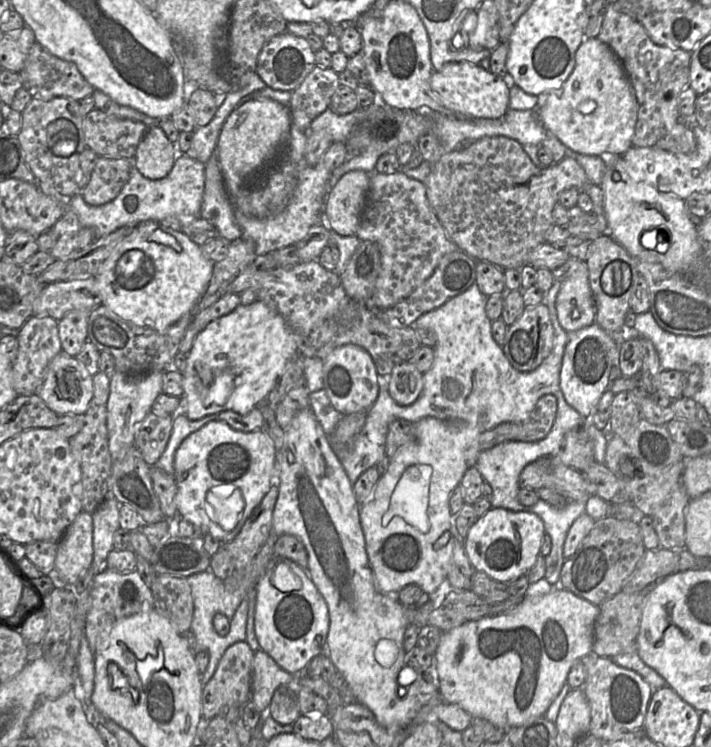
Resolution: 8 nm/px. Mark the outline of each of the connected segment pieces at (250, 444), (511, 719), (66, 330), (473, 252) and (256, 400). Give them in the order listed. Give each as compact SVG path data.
M210 421L191 433L182 441L174 456L178 517L192 523L202 535L209 534L221 543L231 542L270 490L271 477L278 470L276 452L272 439L262 430L241 432L224 421Z
M553 585L553 589L549 593L525 597L517 607L506 613L487 615L477 620L470 620L448 631L442 632L437 649L434 653L440 682L439 694L441 698L447 703L459 705L473 718L483 718L494 726L505 730L512 727L522 726L531 718L544 716L551 703L561 691L563 685L567 682L567 676L572 665L590 652L593 652L594 626L600 613L599 606L600 605L594 605L591 602L576 596L562 586Z
M73 310L58 321L58 332L62 351L76 357L88 340L89 312Z
M491 136L482 137L465 144L462 148L443 154L437 162L431 164L430 173L423 183L426 186L428 201L448 234L449 239L453 241L461 251L465 252L473 259L477 261L487 261L503 270L507 270L521 269L527 262L527 255L529 252L545 242L545 234L554 224L552 212L555 204L559 202L559 194L563 190L572 187L582 190L590 181L584 169L572 157L565 156L561 161L552 163L546 167L536 166L518 141L506 136Z
M259 300L249 305L239 305L231 313L211 321L196 336L187 355L186 369L182 373L183 393L178 412L184 413L189 420L199 420L226 410L246 415L266 402L287 363L297 355L299 353L296 337L279 314Z

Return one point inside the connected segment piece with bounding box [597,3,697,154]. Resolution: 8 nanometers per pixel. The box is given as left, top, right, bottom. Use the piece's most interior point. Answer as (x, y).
(658, 74)

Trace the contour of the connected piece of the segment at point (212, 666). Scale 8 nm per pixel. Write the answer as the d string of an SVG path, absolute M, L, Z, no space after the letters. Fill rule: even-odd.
M210 570L193 574L187 578L187 581L191 587L194 600L194 613L190 630L194 633L197 641L192 653L196 655L201 650L206 650L209 653L209 663L201 676L203 691L203 687L213 676L225 650L238 641L246 640L248 599L246 595L235 594L230 591L224 581L216 577ZM216 613L222 613L230 620L229 632L224 636L220 636L214 629L213 617Z

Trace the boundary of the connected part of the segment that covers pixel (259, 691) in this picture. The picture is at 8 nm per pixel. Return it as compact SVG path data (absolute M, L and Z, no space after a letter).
M262 649L254 653L252 662L251 701L258 710L268 709L274 692L280 686L296 685L292 673L282 669L275 660Z

